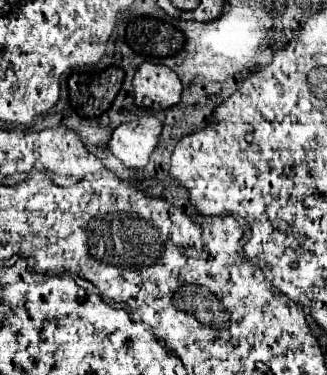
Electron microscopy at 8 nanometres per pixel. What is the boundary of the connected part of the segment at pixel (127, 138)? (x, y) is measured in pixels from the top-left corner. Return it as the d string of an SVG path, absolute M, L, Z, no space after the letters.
M141 117L137 121L121 123L115 127L107 149L129 169L141 169L149 163L149 157L159 141L161 121L155 117Z

